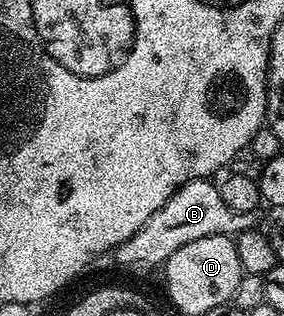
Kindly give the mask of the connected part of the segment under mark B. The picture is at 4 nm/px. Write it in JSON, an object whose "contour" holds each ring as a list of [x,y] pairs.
{"contour":[[[208,178],[192,180],[176,189],[175,194],[129,240],[114,249],[117,262],[128,268],[134,267],[135,264],[140,268],[152,268],[155,264],[157,267],[163,265],[164,261],[170,258],[170,254],[174,254],[174,250],[182,250],[186,242],[211,236],[235,238],[240,233],[257,227],[256,212],[230,210],[230,206],[222,202],[219,187],[212,183]]]}

